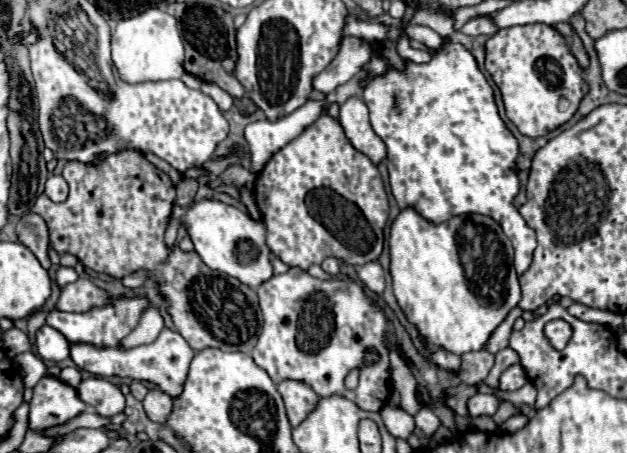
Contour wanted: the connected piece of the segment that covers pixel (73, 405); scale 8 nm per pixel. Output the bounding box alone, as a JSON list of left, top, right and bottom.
[28,376,86,430]

